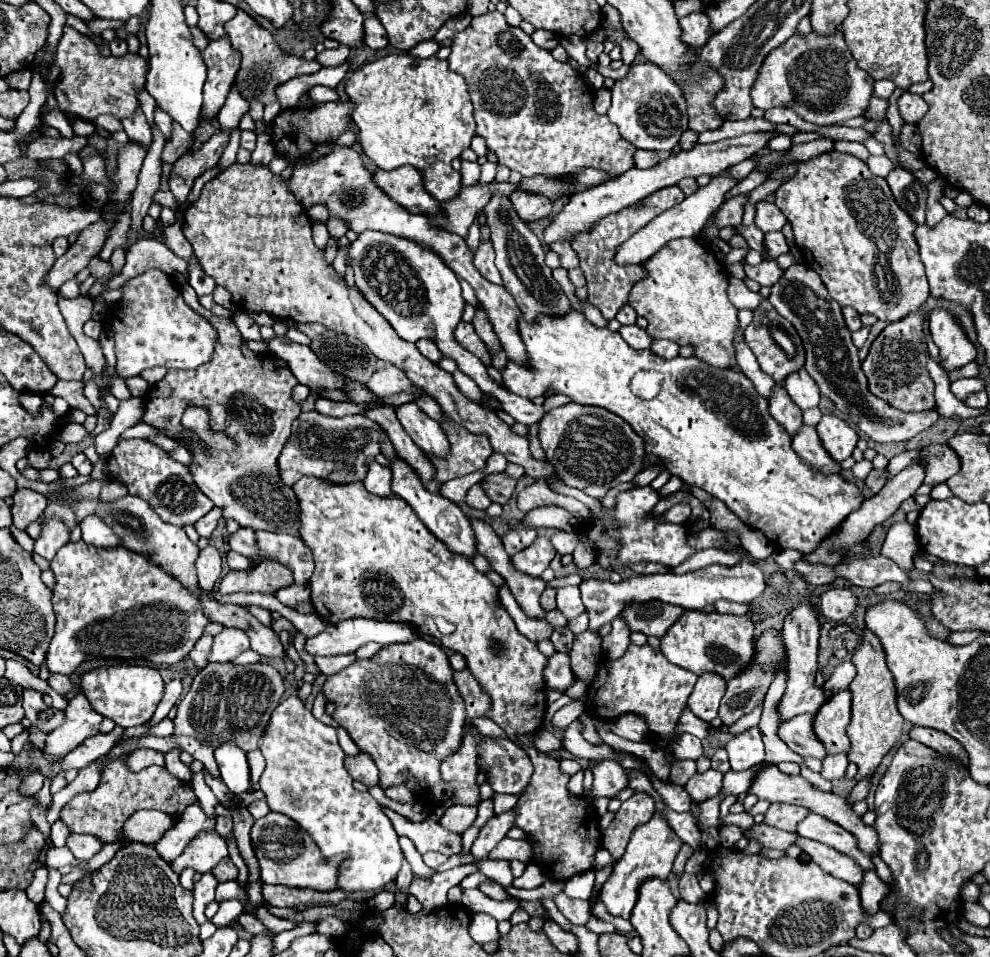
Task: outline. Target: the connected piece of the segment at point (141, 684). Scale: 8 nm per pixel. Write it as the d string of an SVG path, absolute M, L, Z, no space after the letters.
M118 664L88 672L82 676L80 686L98 714L114 720L122 728L140 726L148 722L164 694L164 682L158 670L146 666L128 666L128 664Z

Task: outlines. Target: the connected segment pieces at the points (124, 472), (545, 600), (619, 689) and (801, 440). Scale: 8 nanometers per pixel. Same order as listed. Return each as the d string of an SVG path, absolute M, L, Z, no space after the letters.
M120 440L108 458L108 468L110 476L128 488L128 494L146 500L164 522L178 526L194 524L214 508L212 500L194 486L190 470L184 464L170 460L162 448L154 446L148 440Z
M546 588L540 596L540 604L544 610L554 610L556 608L556 590L554 588Z
M630 644L626 654L618 660L608 660L604 656L600 660L602 668L598 668L598 680L594 680L586 692L584 706L590 716L600 720L616 720L622 714L636 714L648 724L648 742L660 744L662 738L674 738L674 730L682 712L686 710L686 700L698 676L670 664L662 652L654 650L650 644Z
M802 426L794 436L794 452L808 462L812 468L822 472L840 472L840 464L830 458L830 454L824 452L824 446L820 444L820 438L816 434L814 426Z

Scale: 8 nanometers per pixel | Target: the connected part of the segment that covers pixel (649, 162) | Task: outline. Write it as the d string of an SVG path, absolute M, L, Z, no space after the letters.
M636 150L634 153L635 166L637 168L650 168L660 160L666 160L670 156L670 152L646 152L646 150Z

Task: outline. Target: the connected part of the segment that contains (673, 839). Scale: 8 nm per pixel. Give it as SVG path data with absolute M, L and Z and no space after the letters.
M656 812L654 818L650 820L650 824L638 826L630 838L630 844L626 848L626 854L622 856L622 860L614 866L612 876L606 880L606 884L602 886L600 896L606 898L606 906L614 908L614 916L620 918L630 918L630 912L638 900L638 888L642 886L642 882L650 880L650 878L658 878L658 880L666 880L670 876L672 870L672 862L678 854L682 846L682 840L674 834L674 830L668 826L666 818Z

